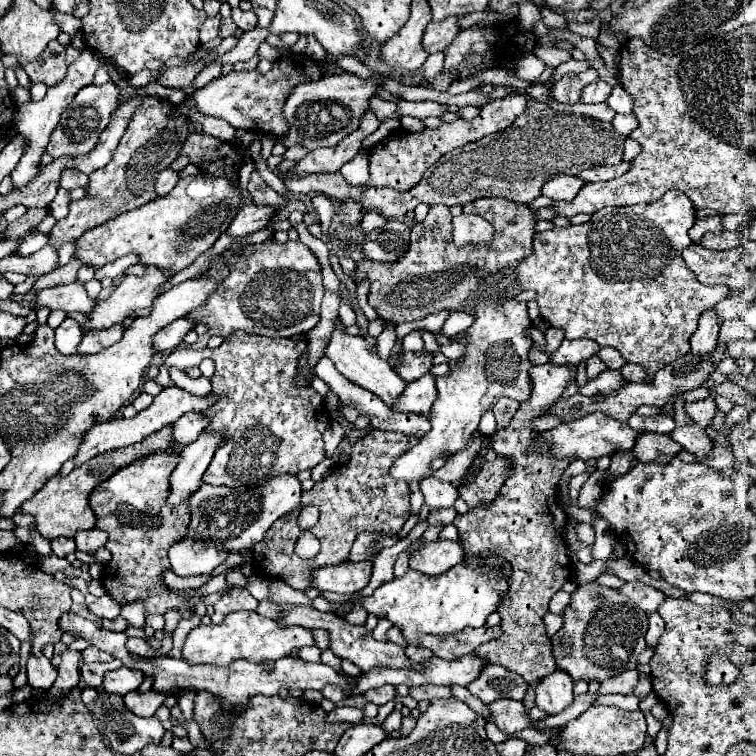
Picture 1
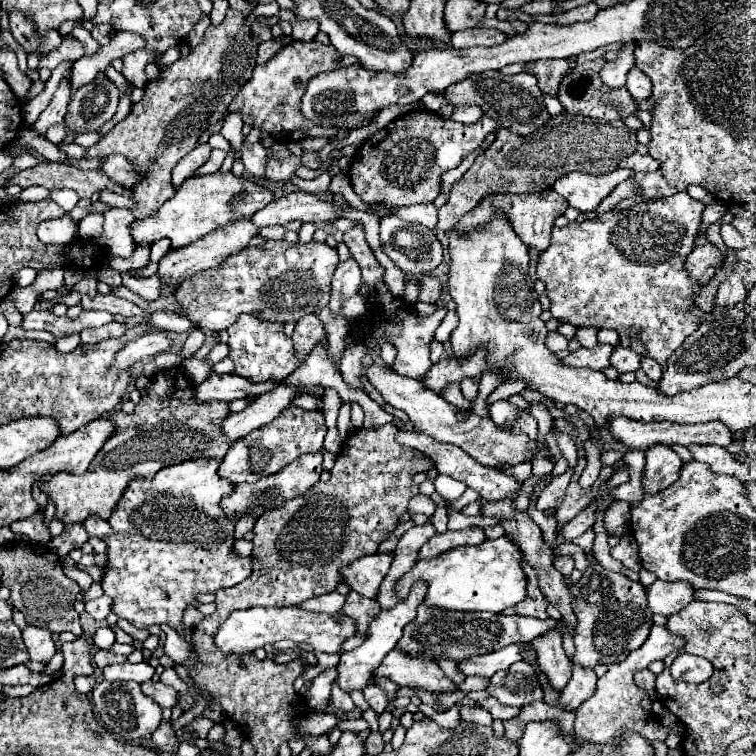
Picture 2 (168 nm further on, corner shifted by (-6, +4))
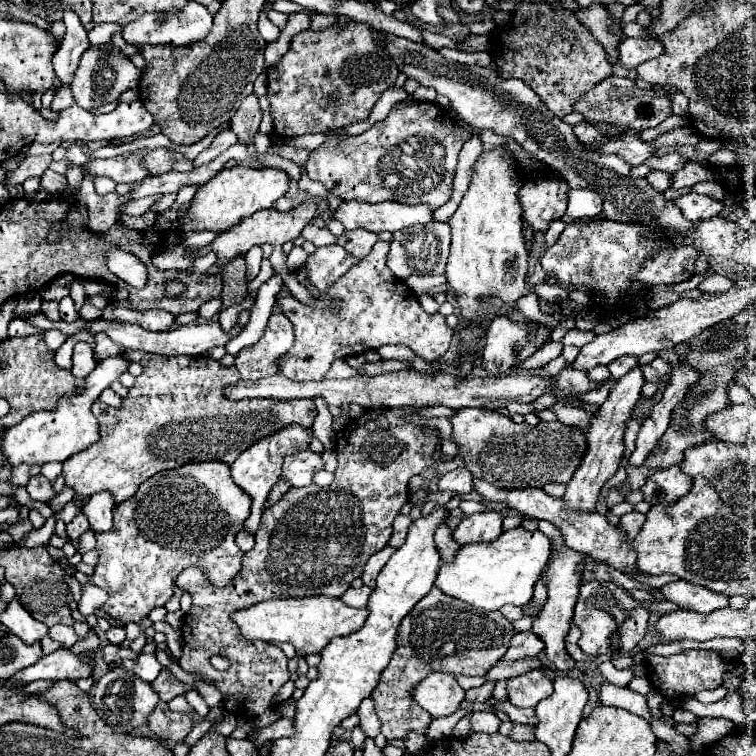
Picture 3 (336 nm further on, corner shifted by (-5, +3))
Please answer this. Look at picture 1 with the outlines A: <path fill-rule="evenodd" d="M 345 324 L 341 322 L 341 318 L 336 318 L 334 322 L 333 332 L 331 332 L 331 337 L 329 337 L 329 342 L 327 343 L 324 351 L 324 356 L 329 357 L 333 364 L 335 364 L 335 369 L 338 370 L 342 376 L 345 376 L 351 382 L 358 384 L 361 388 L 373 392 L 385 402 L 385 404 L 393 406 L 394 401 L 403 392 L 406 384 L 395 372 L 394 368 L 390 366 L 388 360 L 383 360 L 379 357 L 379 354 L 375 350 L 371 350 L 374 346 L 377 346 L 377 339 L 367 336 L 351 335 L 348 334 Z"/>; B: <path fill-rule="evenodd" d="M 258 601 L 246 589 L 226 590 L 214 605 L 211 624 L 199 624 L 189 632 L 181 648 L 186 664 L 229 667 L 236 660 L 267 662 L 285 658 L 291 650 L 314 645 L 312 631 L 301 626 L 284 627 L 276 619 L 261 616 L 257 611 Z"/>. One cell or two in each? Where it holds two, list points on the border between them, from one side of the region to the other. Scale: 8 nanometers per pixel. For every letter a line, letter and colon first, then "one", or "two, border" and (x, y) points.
A: one
B: two, border (255, 611), (248, 609), (232, 611), (219, 623), (213, 623)

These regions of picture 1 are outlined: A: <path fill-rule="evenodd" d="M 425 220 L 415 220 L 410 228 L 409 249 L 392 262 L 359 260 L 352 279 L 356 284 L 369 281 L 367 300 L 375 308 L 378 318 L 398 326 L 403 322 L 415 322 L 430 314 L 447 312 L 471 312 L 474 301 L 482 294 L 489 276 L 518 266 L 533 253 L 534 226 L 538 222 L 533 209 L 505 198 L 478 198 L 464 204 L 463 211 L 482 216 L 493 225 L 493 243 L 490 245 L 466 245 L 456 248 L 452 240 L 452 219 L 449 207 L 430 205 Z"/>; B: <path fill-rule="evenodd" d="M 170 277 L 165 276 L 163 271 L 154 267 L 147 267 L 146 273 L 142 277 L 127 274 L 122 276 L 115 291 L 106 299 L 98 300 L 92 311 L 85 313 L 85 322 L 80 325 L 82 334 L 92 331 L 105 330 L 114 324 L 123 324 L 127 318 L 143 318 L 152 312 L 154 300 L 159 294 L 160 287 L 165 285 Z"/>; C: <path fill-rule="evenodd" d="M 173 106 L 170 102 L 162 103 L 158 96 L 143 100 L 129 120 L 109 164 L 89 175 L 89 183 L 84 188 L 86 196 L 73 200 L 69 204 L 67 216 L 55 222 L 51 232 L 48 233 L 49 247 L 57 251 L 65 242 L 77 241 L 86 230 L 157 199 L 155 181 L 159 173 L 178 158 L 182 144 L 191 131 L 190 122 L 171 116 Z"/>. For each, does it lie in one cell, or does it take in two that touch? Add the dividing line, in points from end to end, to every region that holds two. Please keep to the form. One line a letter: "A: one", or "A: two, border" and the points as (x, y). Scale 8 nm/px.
A: one
B: one
C: one

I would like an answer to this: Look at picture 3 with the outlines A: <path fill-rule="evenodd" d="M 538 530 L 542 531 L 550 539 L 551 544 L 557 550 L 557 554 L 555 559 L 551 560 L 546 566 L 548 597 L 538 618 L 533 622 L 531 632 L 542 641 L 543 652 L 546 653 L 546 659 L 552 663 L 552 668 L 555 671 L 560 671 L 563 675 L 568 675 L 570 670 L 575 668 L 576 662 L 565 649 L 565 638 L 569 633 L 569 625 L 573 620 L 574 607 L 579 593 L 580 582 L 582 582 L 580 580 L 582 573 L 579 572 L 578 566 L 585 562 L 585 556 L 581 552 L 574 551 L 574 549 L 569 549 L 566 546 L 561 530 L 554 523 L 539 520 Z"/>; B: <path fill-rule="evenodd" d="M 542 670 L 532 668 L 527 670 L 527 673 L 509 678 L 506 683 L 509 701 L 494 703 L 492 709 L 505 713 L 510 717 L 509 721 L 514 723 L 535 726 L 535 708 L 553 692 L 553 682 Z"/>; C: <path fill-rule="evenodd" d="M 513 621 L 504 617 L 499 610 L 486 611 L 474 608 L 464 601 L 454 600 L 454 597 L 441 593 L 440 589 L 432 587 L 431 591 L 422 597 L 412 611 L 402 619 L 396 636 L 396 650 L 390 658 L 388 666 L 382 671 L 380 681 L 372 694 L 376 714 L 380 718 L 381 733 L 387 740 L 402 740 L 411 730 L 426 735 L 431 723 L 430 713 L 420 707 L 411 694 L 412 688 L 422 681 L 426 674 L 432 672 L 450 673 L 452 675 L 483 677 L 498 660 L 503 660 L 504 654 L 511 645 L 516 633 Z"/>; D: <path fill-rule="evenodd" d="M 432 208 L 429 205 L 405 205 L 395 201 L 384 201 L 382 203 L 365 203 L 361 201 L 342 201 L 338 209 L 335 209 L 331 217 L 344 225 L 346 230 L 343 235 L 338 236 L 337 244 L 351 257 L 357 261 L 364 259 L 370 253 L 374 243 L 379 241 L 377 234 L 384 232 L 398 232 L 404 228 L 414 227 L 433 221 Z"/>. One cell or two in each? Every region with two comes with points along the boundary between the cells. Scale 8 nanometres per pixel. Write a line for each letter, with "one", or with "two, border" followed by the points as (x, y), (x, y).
A: one
B: two, border (509, 699), (516, 706), (535, 707)
C: one
D: two, border (346, 230), (362, 228), (366, 231), (373, 231), (376, 234)

